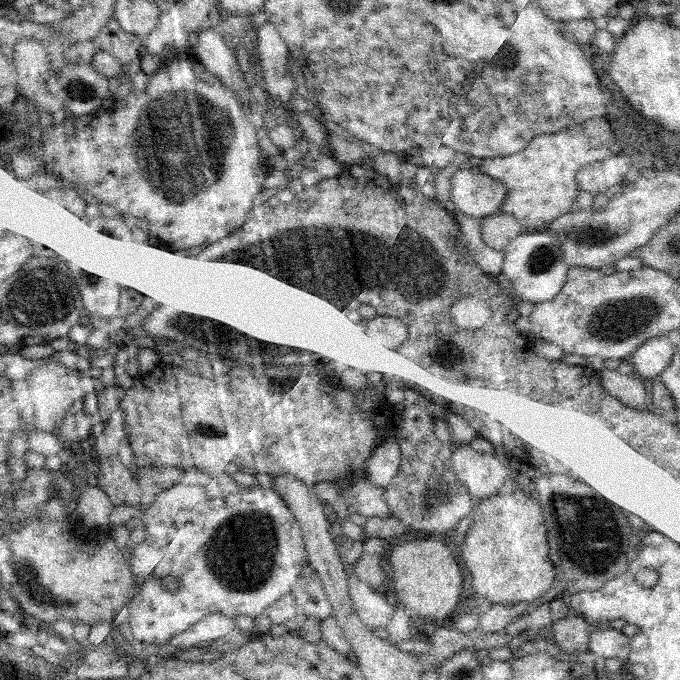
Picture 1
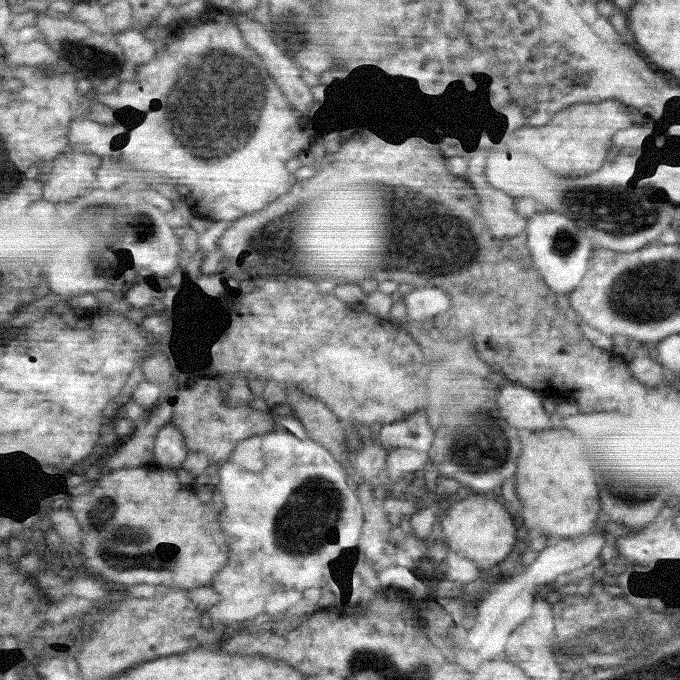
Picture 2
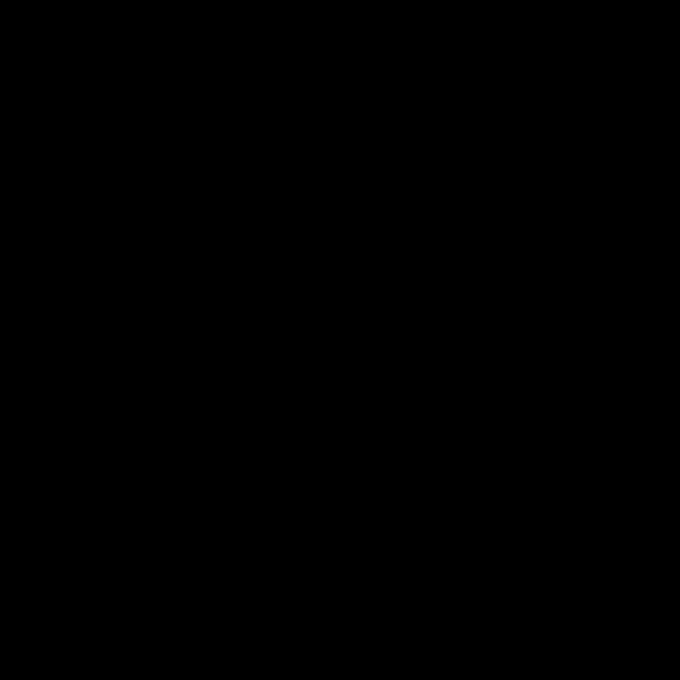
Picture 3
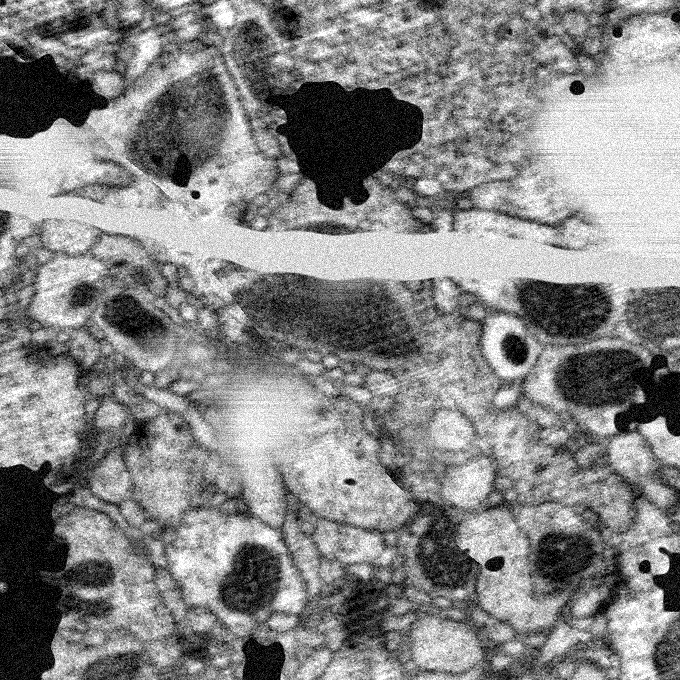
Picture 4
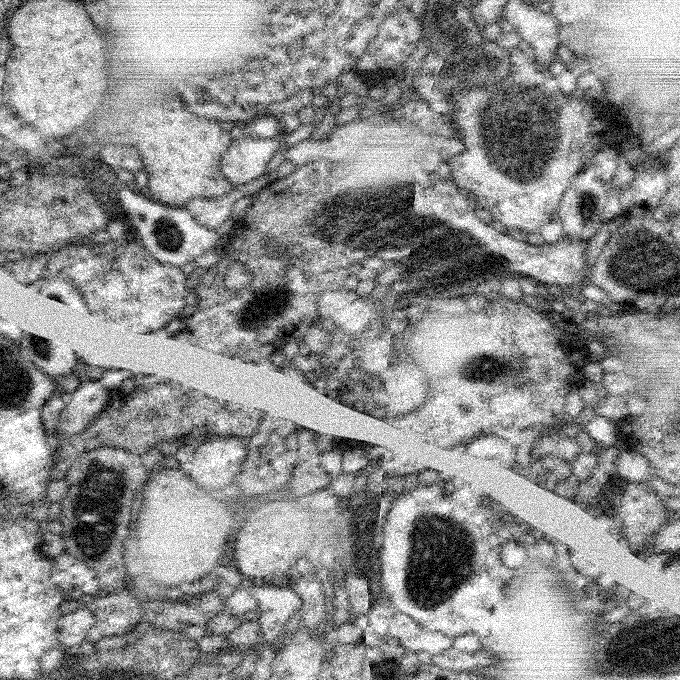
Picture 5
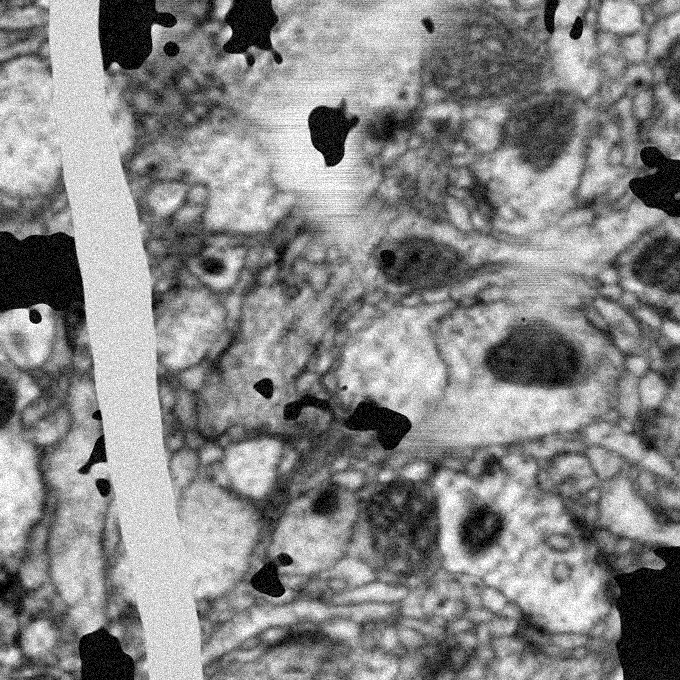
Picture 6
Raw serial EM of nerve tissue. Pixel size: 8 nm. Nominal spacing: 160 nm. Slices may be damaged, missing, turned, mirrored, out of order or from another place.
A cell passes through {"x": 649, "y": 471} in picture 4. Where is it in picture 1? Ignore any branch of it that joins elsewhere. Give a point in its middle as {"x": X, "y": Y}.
{"x": 649, "y": 360}

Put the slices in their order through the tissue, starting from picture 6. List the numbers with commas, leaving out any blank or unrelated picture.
6, 5, 1, 2, 4

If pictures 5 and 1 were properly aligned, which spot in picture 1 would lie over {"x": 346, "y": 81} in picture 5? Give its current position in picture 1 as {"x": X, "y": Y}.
{"x": 347, "y": 135}

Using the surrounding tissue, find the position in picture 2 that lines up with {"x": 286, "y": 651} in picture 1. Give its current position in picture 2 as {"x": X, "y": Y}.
{"x": 347, "y": 633}

